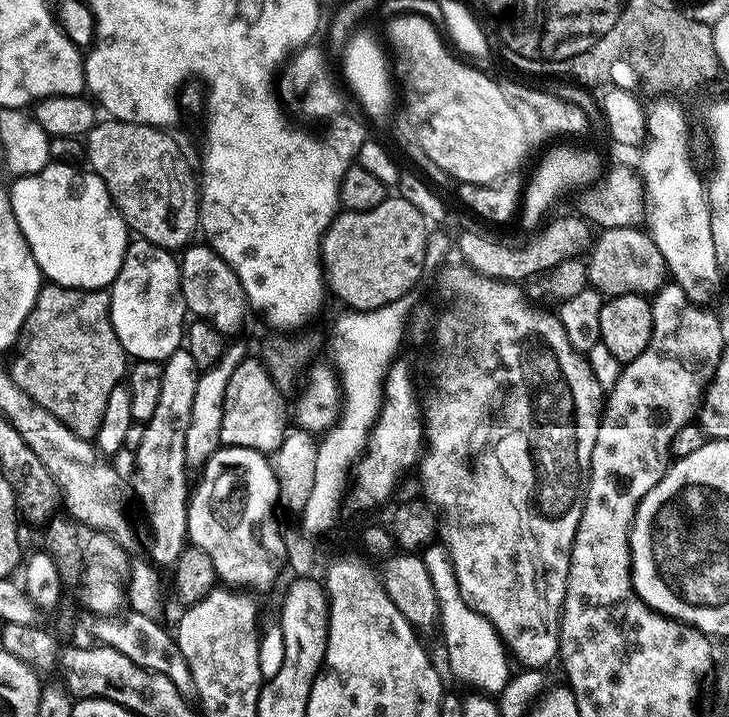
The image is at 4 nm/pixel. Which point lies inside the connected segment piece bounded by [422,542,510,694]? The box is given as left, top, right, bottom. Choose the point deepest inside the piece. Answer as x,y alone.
476,654

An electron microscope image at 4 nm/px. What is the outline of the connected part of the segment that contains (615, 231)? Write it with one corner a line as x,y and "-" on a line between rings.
643,227
606,228
595,237
587,253
588,282
601,296
611,298
627,292
655,294
669,279
668,267
662,258
662,250
654,246

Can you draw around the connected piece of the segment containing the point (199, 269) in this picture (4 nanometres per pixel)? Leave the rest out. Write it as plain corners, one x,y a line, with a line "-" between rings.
189,243
178,256
184,304
195,319
214,325
219,332
236,332
250,313
248,295
242,290
242,282
238,282
238,274
234,274
232,267
207,243
196,243

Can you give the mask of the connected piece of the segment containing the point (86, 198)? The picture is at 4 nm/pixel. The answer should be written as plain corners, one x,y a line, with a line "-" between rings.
49,162
41,172
17,176
11,182
13,184
10,184
10,195
14,218
18,218
18,226
22,226
26,242
30,242
30,250
34,254
34,262
38,262
41,277
45,281
67,288
107,289
111,286
128,249
130,229
110,198
106,182
102,182
98,174
83,167
55,162

